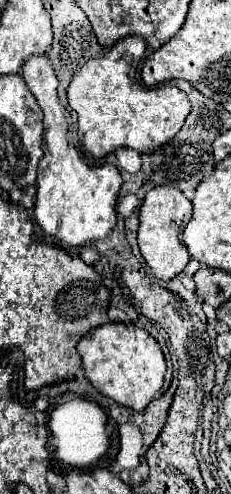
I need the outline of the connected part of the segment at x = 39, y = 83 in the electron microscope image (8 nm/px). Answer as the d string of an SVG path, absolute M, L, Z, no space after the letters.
M29 57L27 65L23 67L21 77L25 79L27 87L35 95L39 107L43 109L43 157L39 161L37 173L37 201L35 201L35 221L39 227L55 237L57 241L73 247L81 247L89 241L105 239L111 229L117 225L117 197L123 185L121 173L115 165L103 163L99 167L89 167L81 161L77 149L69 145L69 134L73 130L71 115L57 97L57 77L53 73L51 61L41 57Z

